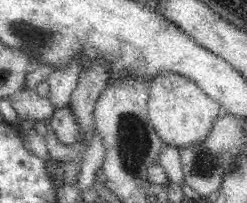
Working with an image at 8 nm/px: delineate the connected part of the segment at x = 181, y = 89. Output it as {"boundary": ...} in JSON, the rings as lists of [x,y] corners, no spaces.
{"boundary":[[[168,71],[153,79],[148,90],[148,116],[161,142],[181,150],[207,140],[224,110],[193,81]]]}

